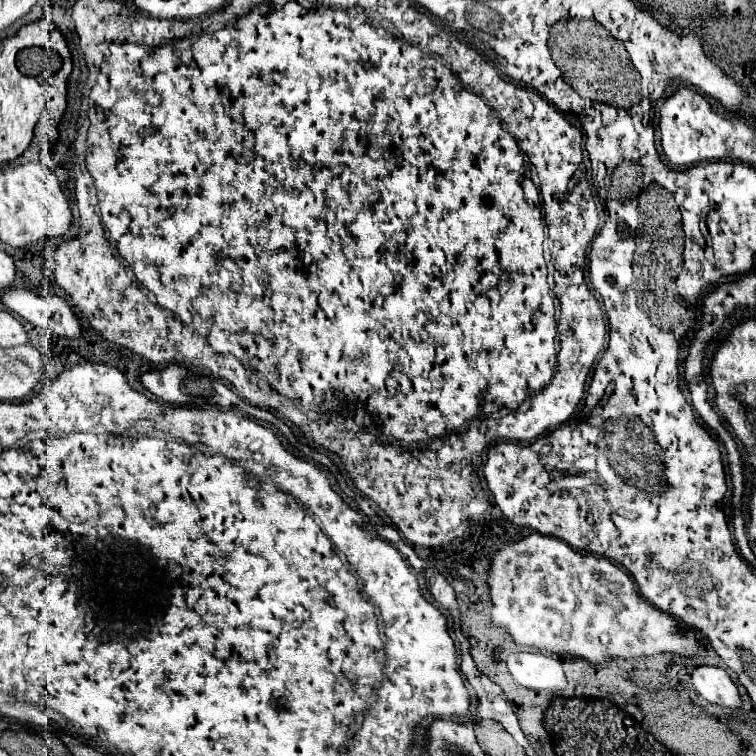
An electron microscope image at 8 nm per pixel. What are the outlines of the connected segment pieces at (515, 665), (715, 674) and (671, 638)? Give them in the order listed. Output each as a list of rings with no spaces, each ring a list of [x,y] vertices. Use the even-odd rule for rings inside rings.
[[[510,652],[508,670],[526,688],[542,692],[560,692],[566,688],[562,664],[556,658],[538,652]]]
[[[702,664],[692,670],[692,684],[700,696],[712,704],[736,710],[742,704],[738,686],[732,682],[730,674],[724,668]]]
[[[530,534],[520,542],[508,544],[498,550],[488,572],[490,598],[494,604],[492,620],[494,624],[506,628],[516,644],[542,650],[544,654],[558,654],[560,658],[584,658],[590,662],[592,668],[610,662],[612,656],[634,658],[664,652],[694,656],[702,650],[692,632],[680,632],[678,622],[670,614],[662,612],[660,608],[654,608],[654,604],[638,596],[636,584],[622,568],[596,554],[584,556],[558,538]]]

